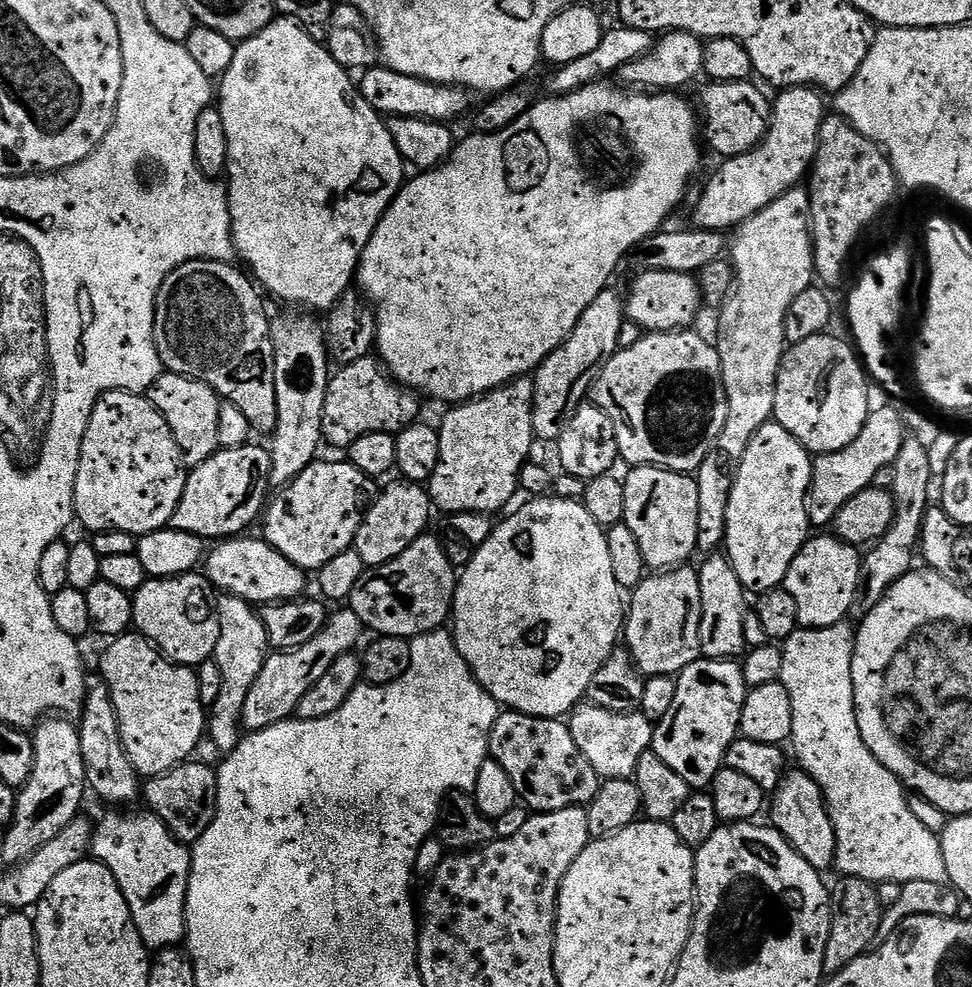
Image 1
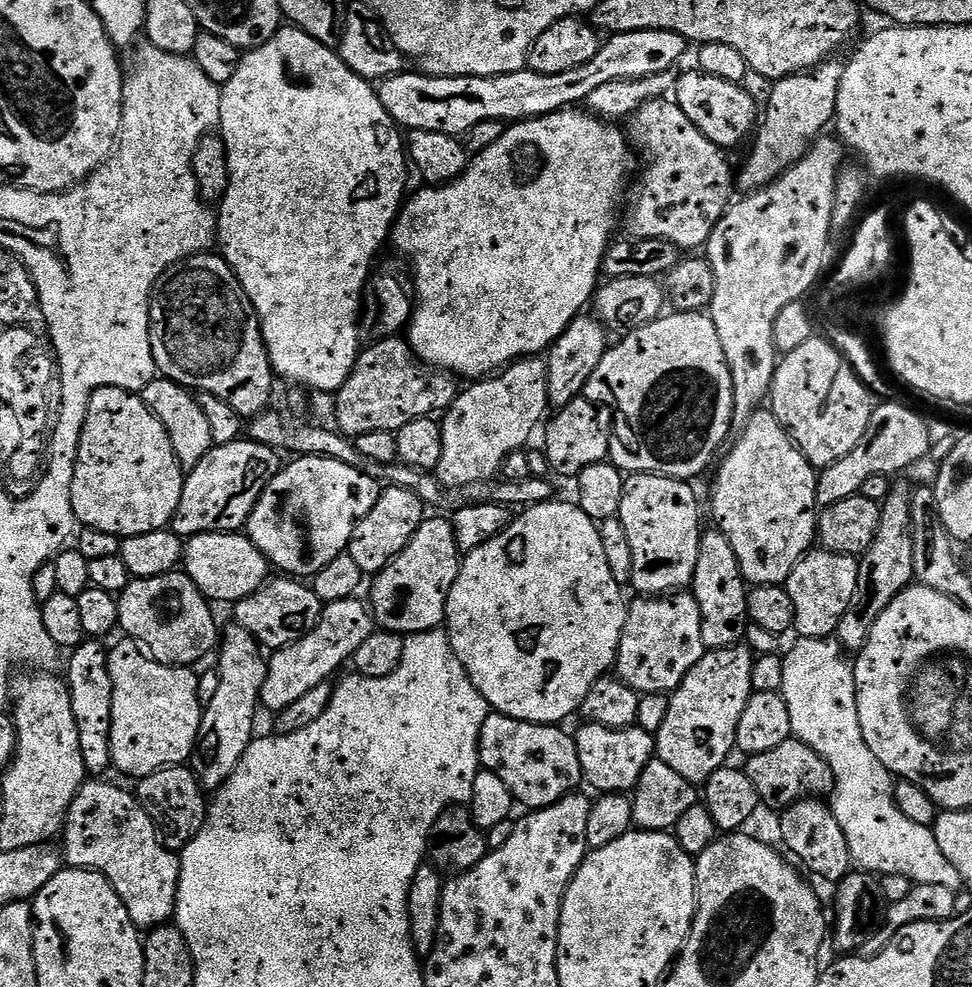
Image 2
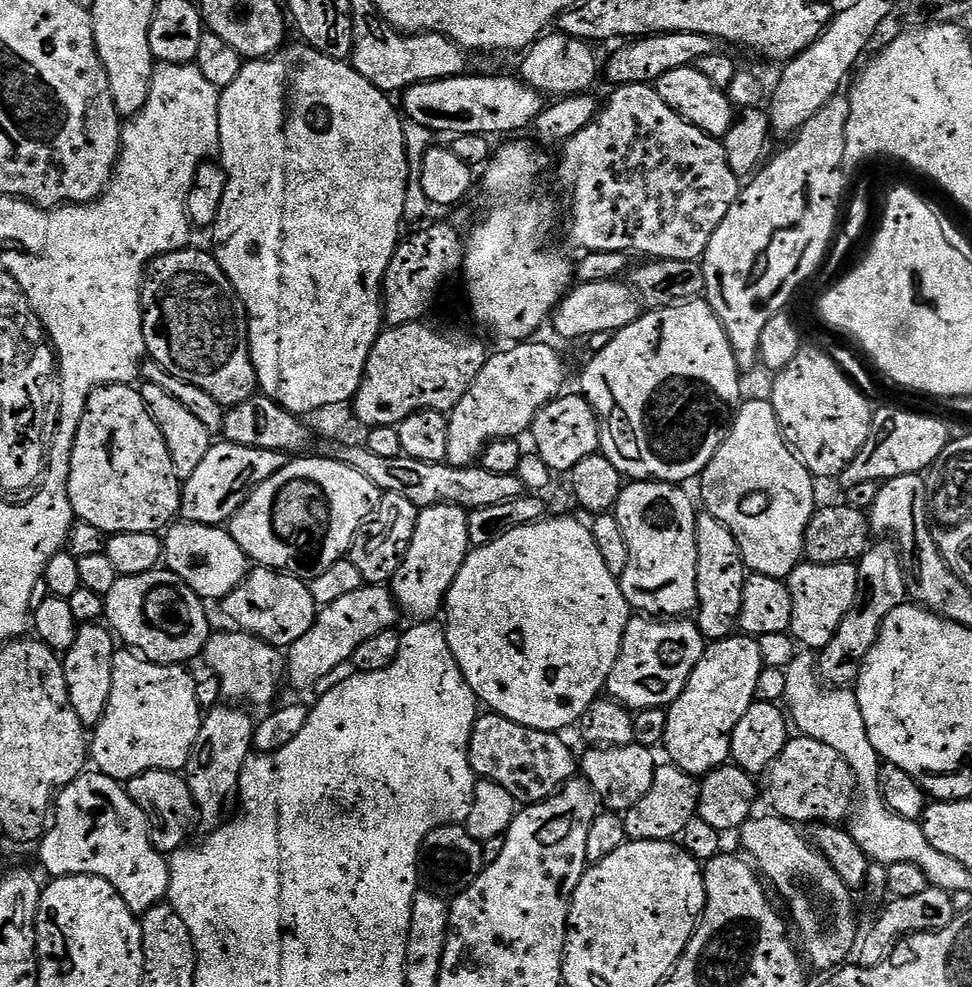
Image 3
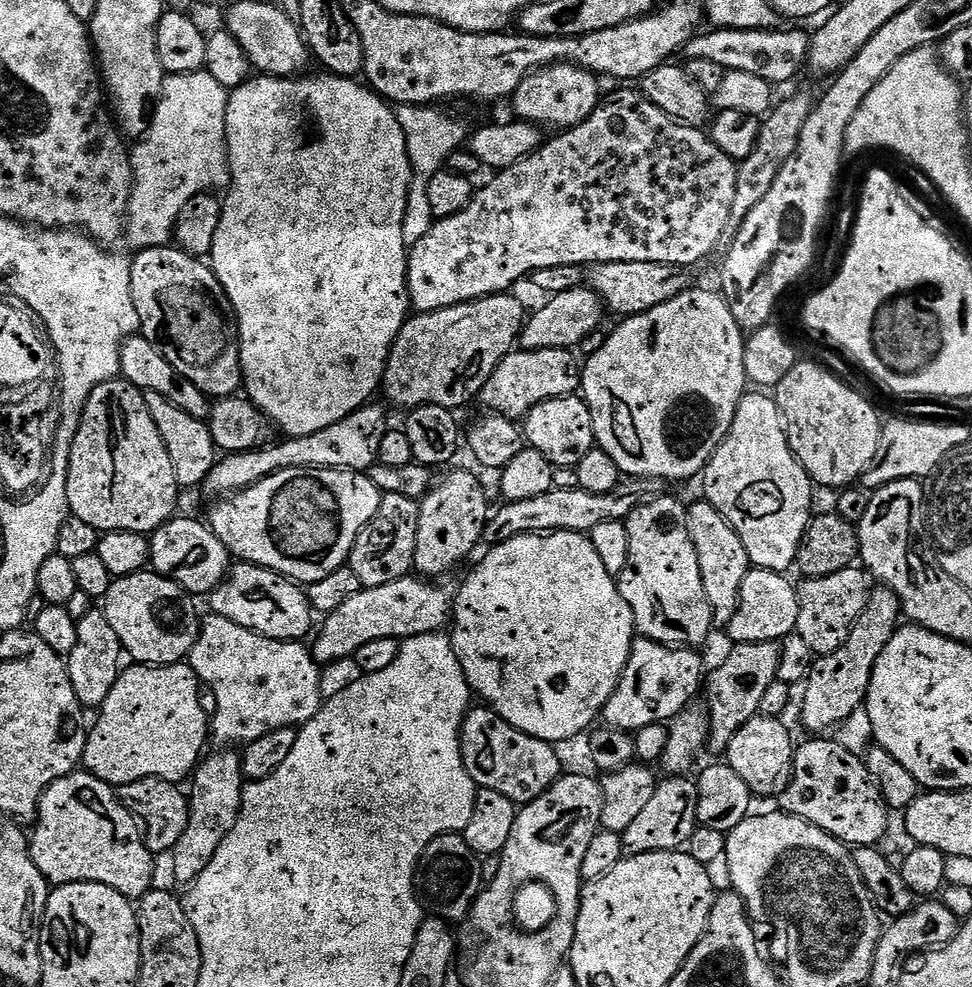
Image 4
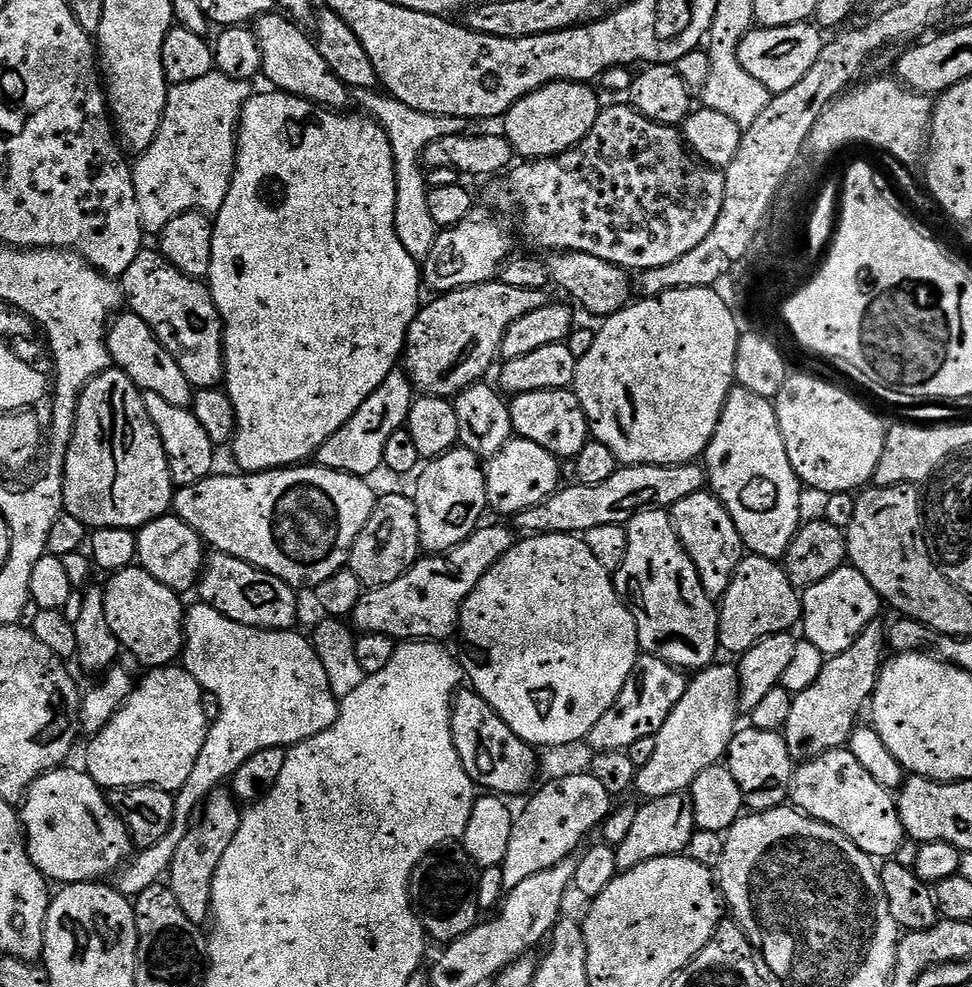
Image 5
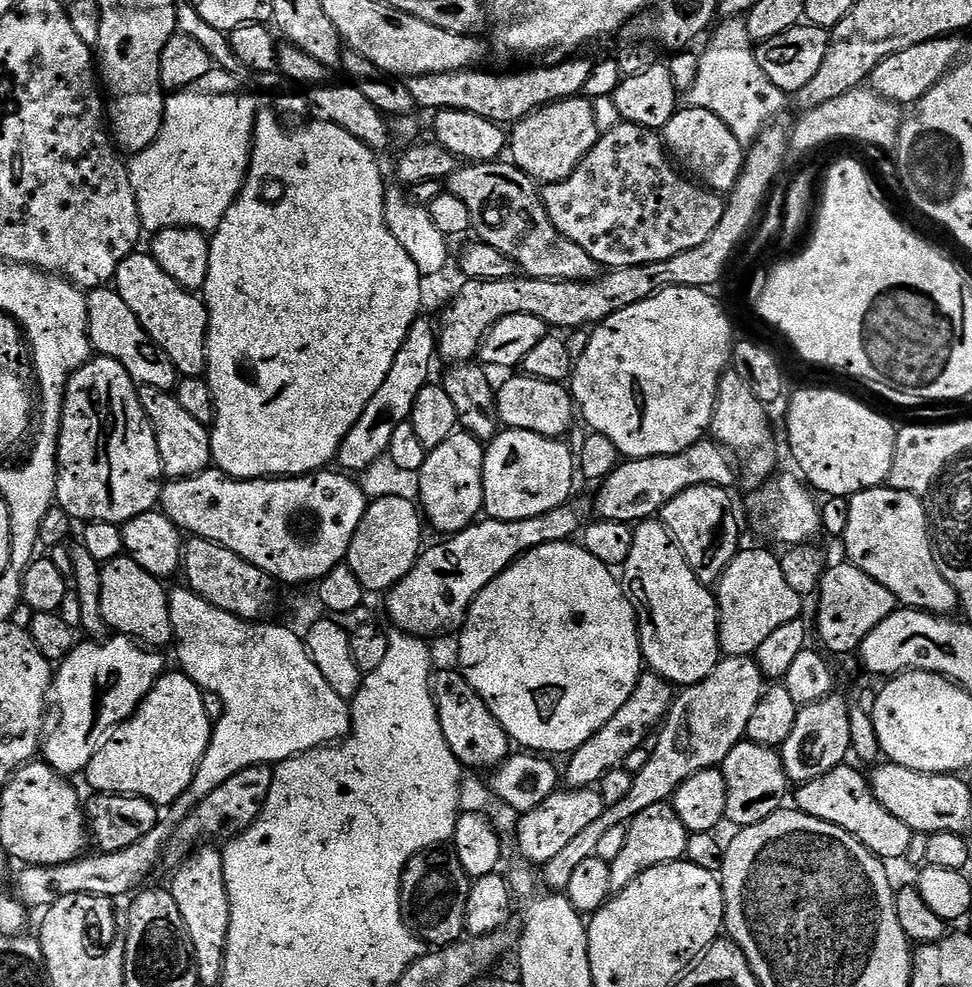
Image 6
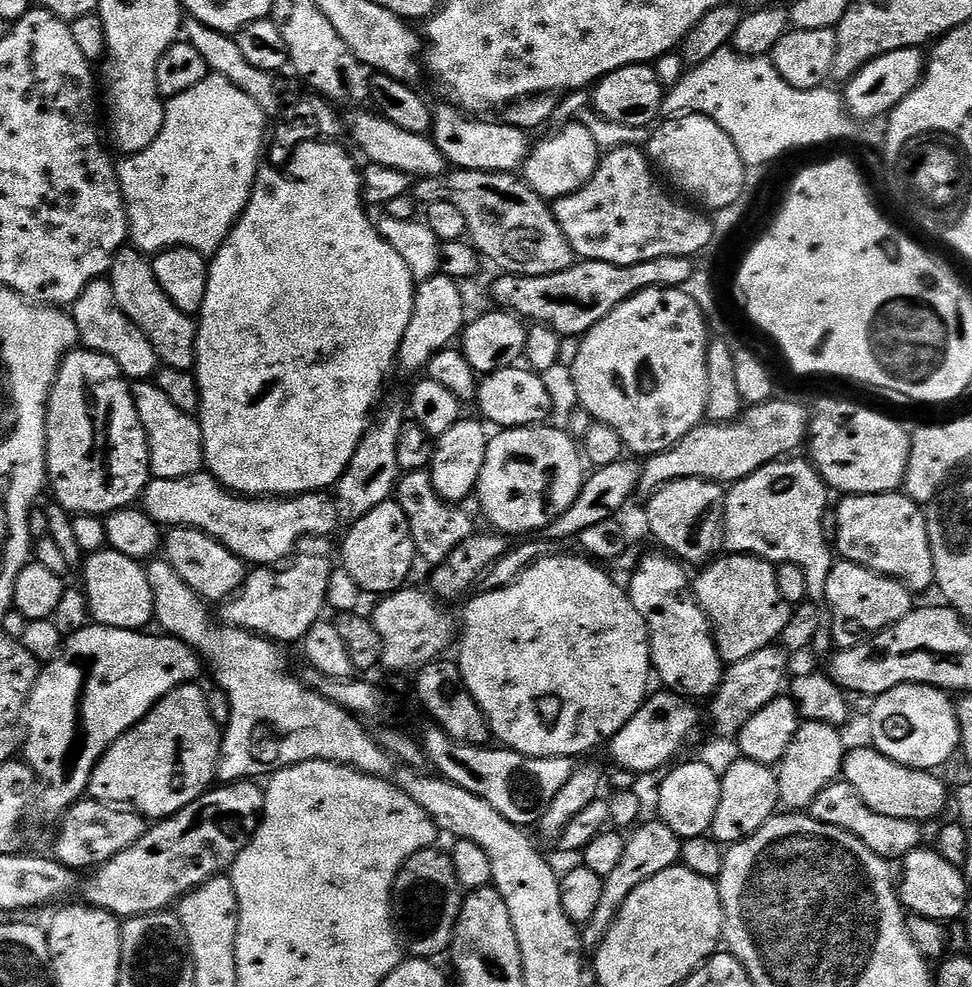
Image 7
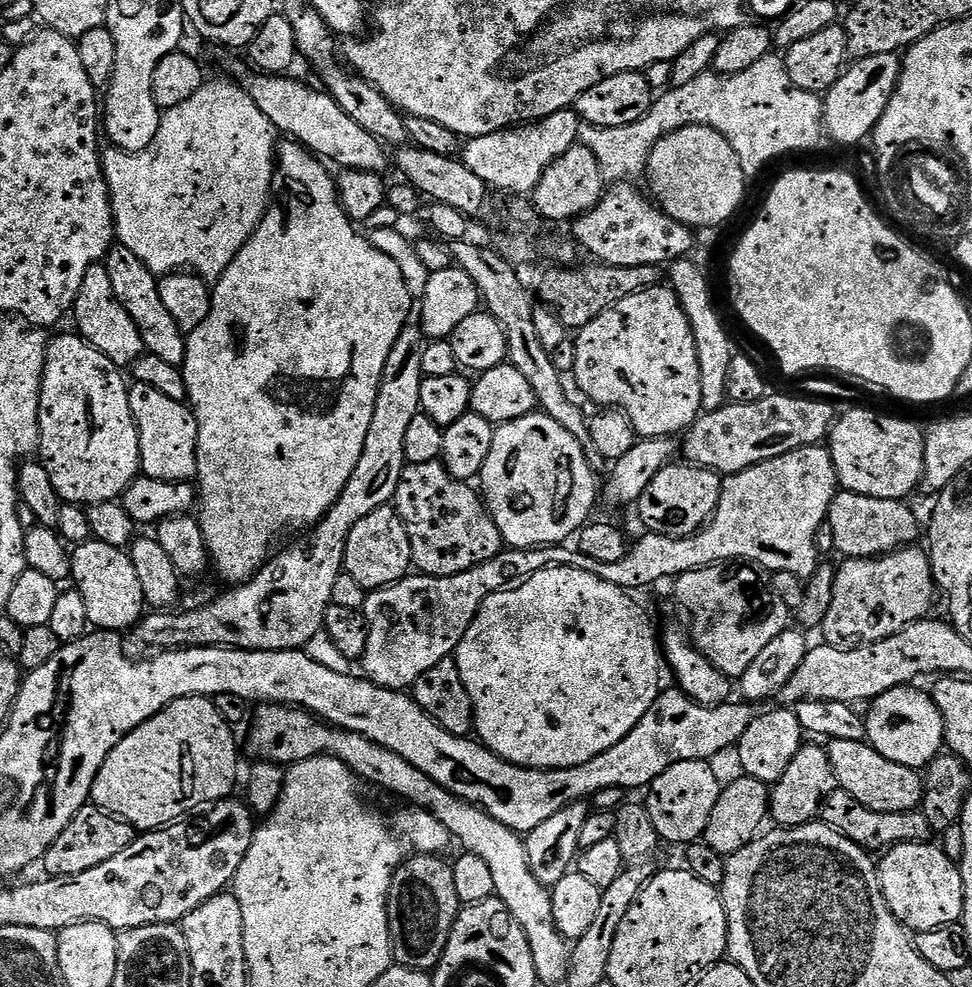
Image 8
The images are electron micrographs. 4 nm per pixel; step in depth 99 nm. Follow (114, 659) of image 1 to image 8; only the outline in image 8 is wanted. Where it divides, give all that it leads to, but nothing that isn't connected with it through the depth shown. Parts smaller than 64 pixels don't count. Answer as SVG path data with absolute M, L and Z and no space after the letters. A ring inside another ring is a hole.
M191 696L172 700L161 712L154 714L154 718L142 722L142 726L126 734L126 738L110 750L106 762L102 762L102 770L98 770L98 778L94 778L91 803L145 833L167 828L209 804L229 799L236 784L236 742L232 732L233 725L222 718L209 697Z

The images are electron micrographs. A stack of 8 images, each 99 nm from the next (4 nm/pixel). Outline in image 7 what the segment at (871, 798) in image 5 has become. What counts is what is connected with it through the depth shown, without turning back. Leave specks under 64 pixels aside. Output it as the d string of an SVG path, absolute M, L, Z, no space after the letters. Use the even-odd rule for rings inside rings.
M843 782L826 786L826 790L822 790L818 798L814 798L810 815L813 820L826 826L834 826L838 830L849 832L851 836L858 837L871 852L889 862L903 861L904 857L924 844L924 830L917 821L886 818L886 814L874 814L874 810L870 810L870 806L866 806L866 802L858 798L858 790Z

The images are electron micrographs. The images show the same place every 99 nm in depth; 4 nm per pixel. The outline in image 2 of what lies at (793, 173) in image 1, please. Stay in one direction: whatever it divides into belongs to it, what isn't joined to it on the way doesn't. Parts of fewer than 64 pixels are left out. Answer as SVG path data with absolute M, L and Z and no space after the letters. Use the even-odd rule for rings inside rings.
M829 58L817 68L810 68L806 72L796 72L793 76L787 76L781 80L775 81L771 85L772 93L768 96L768 105L763 105L762 119L754 132L754 141L752 153L748 156L748 161L738 168L738 188L741 193L756 192L759 188L764 188L772 184L790 166L794 166L800 159L812 149L812 143L820 139L824 128L833 123L836 118L836 107L838 106L838 86L842 82L844 73L844 64L836 58Z

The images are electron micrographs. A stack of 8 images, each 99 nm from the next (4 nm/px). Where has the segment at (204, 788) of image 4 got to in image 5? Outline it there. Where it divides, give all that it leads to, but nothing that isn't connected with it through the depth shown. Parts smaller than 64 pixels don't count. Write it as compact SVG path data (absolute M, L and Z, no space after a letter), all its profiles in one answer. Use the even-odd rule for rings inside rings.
M227 787L213 788L202 805L198 819L189 827L186 838L182 838L182 843L174 853L174 862L168 868L166 883L174 898L178 898L182 914L186 914L192 924L200 926L203 920L205 923L209 919L214 874L218 870L218 862L222 862L222 854L226 854L230 842L234 842L234 834L238 834L241 815L241 805Z

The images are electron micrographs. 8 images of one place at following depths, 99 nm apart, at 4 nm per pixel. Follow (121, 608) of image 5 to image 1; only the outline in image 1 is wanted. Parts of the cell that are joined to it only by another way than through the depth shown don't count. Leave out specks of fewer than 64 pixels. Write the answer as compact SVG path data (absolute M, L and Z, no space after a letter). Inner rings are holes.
M203 575L149 578L132 596L132 623L135 631L152 643L166 659L195 669L213 659L218 646L218 622Z

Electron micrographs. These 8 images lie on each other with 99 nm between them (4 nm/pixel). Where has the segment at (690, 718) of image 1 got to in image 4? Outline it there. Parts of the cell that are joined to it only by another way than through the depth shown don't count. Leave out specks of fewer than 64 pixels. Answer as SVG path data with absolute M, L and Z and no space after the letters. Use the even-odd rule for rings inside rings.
M776 642L737 644L731 650L733 652L713 672L711 669L706 680L706 692L708 688L706 748L708 752L710 750L720 754L727 753L730 738L734 738L740 727L759 713L762 697L765 696L767 688L777 680L776 671L780 661L780 645Z

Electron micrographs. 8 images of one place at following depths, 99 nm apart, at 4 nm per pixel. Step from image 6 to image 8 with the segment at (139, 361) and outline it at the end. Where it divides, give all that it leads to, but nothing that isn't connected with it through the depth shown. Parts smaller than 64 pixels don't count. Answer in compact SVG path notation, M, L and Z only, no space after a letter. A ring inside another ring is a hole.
M103 263L90 266L90 270L86 270L82 290L78 290L78 298L74 305L75 312L75 331L83 336L87 344L106 354L106 358L110 358L110 362L114 362L117 368L131 369L137 358L145 355L142 334L138 326L134 326L134 318L130 318L122 302L118 302L114 294L114 286L110 286L110 274Z

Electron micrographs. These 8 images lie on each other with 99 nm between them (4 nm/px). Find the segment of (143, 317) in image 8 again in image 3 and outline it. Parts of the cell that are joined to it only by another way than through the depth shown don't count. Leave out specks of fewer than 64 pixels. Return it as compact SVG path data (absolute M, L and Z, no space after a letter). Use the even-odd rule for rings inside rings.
M189 246L159 256L152 261L150 272L140 290L147 355L174 378L206 390L225 409L257 395L248 345L248 312L215 255Z

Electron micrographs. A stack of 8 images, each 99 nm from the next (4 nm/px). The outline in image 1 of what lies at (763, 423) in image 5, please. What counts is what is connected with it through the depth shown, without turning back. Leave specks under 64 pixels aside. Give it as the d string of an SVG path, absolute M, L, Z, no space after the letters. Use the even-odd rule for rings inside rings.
M775 422L763 424L758 434L754 434L750 446L746 446L744 456L736 467L736 477L726 506L726 534L722 548L734 566L734 574L738 574L742 586L749 593L759 594L781 587L786 570L790 570L790 562L794 562L798 550L802 550L810 538L808 489L812 487L813 463L813 457L801 446L798 438Z

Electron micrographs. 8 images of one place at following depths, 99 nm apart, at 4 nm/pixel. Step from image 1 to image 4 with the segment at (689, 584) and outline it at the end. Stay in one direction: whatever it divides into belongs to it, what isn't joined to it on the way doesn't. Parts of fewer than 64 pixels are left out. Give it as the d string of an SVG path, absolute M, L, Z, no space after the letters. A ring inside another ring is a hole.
M637 638L632 642L632 649L630 650L630 658L626 662L626 666L624 667L624 672L620 675L620 681L618 682L618 686L616 687L616 692L614 694L610 694L610 698L606 702L606 706L604 707L604 711L602 713L602 720L605 725L609 728L620 728L626 733L634 734L637 732L639 728L642 726L650 726L651 724L664 724L665 722L671 721L673 717L679 715L680 712L684 711L684 709L689 707L689 704L696 696L696 691L701 691L702 681L706 676L706 668L704 672L704 660L699 656L697 649L692 646L673 646L670 644L659 644L658 642L654 642L653 640L646 640L643 638Z

